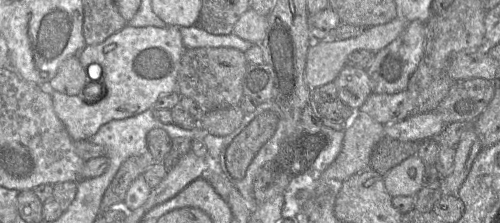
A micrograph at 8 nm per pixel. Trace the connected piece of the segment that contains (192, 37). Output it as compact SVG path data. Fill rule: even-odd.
M197 25L181 27L179 30L186 49L228 47L238 49L245 53L254 45L254 43L243 40L234 33L229 35L213 35Z

